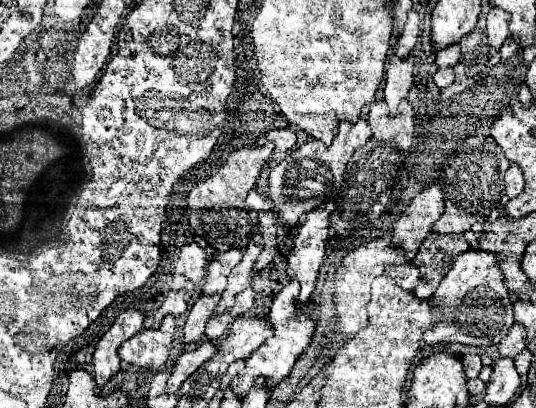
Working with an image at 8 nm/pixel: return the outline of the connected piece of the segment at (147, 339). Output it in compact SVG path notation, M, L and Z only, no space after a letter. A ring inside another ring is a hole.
M145 329L119 347L119 357L135 367L159 371L171 351L173 335L161 329Z

